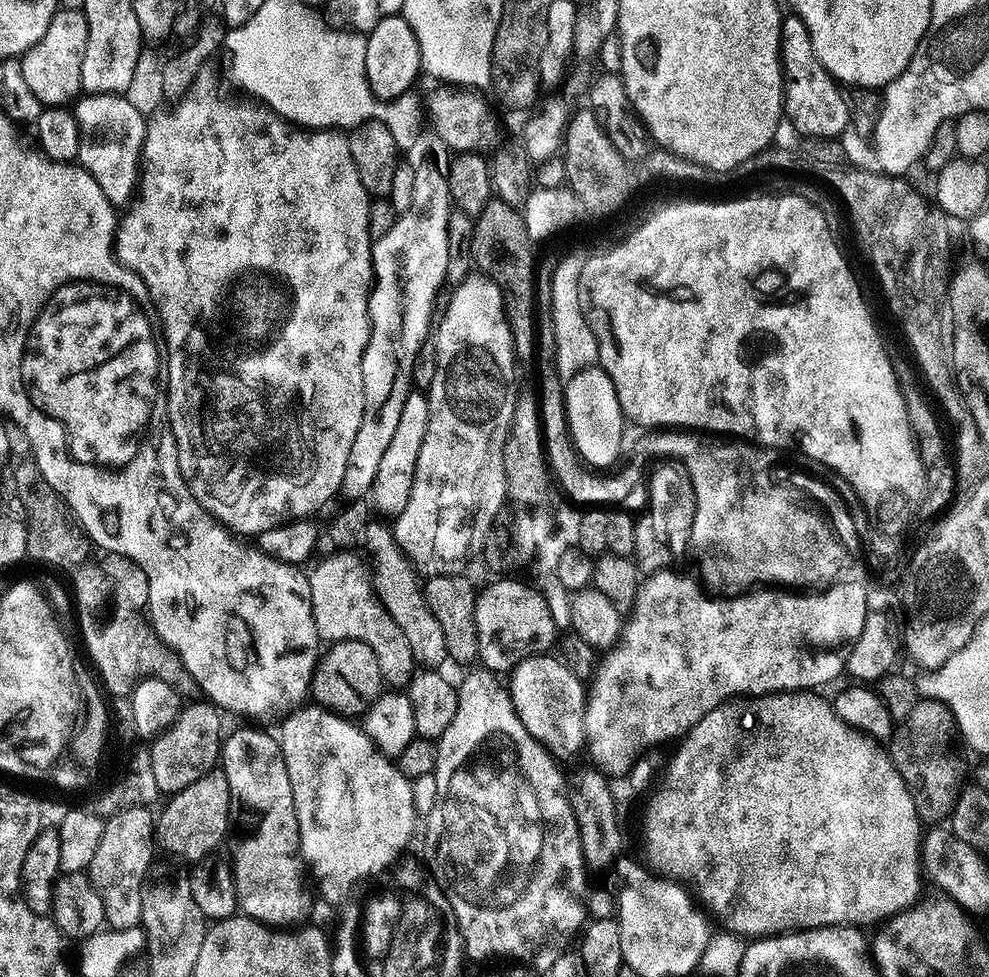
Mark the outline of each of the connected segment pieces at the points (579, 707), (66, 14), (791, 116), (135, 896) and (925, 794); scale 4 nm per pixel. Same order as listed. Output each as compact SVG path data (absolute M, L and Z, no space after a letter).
M555 655L531 656L512 669L506 687L512 695L512 705L526 730L557 761L572 760L586 748L584 714L586 711L586 688L567 663Z
M60 8L50 18L46 34L42 34L40 41L19 57L22 75L41 105L68 106L81 95L82 58L86 54L87 37L88 27L83 11Z
M788 14L783 17L780 21L780 62L784 65L784 116L793 124L794 127L800 131L801 137L805 136L826 136L829 138L840 138L843 137L843 132L846 133L850 128L850 100L847 95L843 96L841 85L836 79L831 76L826 70L826 66L822 66L822 62L818 58L818 54L814 52L814 42L810 42L810 30L806 30L806 22L802 22L802 18L795 14Z
M148 806L126 807L107 817L102 842L98 842L98 850L86 870L94 890L98 890L98 898L102 898L108 928L126 930L140 924L148 867L152 864L152 844L154 848L158 836L158 824L151 810Z
M922 698L910 710L910 718L895 725L892 738L887 741L888 757L906 782L921 821L944 822L951 817L962 787L960 760L952 749L952 735L955 737L957 732L956 719L941 700Z

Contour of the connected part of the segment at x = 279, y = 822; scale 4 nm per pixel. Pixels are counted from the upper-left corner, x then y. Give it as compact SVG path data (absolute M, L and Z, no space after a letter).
M236 728L225 735L220 750L219 767L226 778L230 792L232 860L230 867L236 883L236 903L245 916L273 926L296 926L308 912L312 900L304 885L306 872L298 855L300 835L298 818L294 814L294 794L290 790L290 774L286 774L286 762L282 758L279 739L260 728Z

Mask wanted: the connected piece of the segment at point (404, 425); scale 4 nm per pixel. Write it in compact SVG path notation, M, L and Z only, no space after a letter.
M413 390L402 406L402 415L395 433L382 453L378 474L374 474L374 482L370 493L370 504L384 516L395 518L406 510L406 502L410 502L410 490L414 486L414 470L418 466L418 450L422 450L422 438L426 438L426 426L430 422L428 398L423 391Z

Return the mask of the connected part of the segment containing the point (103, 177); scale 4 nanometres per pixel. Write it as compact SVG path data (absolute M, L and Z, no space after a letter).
M114 92L81 95L75 101L74 111L80 123L80 167L102 186L102 194L106 194L113 206L131 205L142 177L144 139L149 126L146 116L139 113L124 94Z

